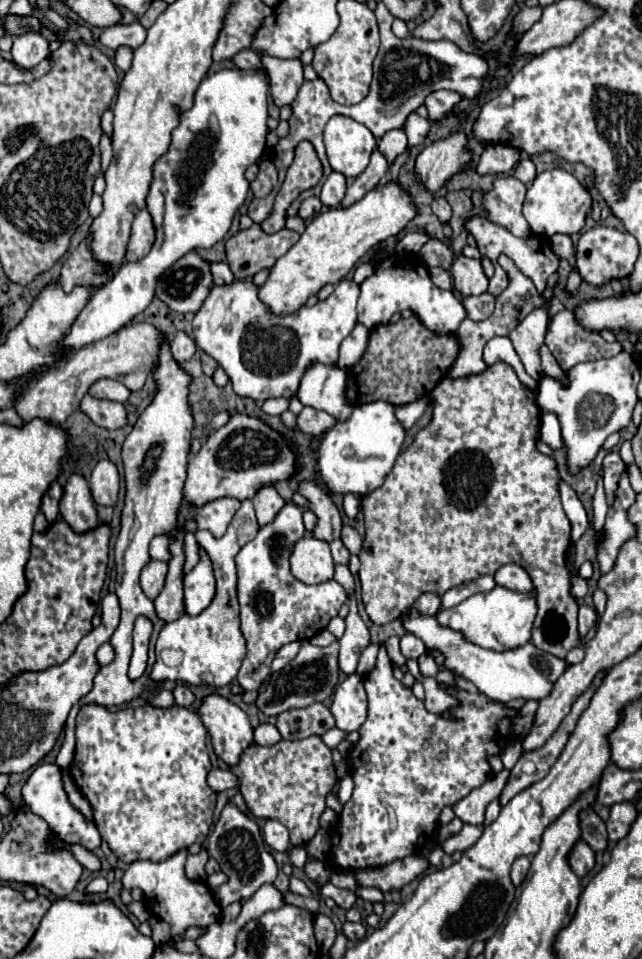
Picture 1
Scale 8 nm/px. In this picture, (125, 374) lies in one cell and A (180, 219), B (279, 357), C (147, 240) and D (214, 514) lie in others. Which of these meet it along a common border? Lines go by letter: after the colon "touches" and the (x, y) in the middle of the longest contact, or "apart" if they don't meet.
A: touches (102, 337)
B: apart
C: apart
D: apart

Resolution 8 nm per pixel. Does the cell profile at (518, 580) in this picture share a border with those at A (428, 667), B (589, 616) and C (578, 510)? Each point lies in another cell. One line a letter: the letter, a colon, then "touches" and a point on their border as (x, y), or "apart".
A: apart
B: apart
C: apart

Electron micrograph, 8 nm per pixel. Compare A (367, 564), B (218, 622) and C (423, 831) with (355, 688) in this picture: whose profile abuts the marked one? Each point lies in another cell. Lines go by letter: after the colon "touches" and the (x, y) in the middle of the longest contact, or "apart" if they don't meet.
A: apart
B: apart
C: touches (366, 703)

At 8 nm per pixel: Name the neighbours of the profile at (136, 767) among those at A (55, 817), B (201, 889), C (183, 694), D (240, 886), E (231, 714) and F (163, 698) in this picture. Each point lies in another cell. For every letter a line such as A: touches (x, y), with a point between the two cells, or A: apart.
A: touches (97, 830)
B: touches (161, 860)
C: touches (182, 707)
D: touches (208, 833)
E: touches (203, 723)
F: touches (160, 707)

